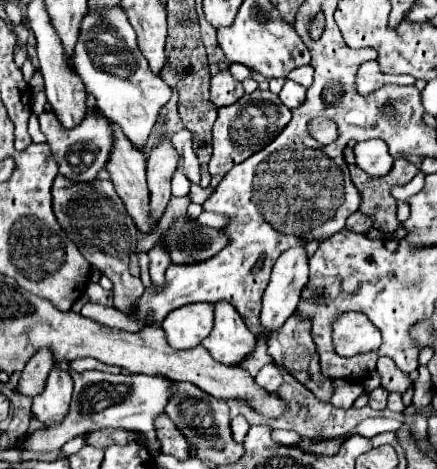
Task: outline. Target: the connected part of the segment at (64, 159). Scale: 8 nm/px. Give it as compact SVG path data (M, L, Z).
M43 112L39 114L39 124L63 176L69 176L77 182L89 182L97 178L97 172L105 166L105 160L111 152L111 126L101 114L87 114L75 128L63 128L53 112Z

